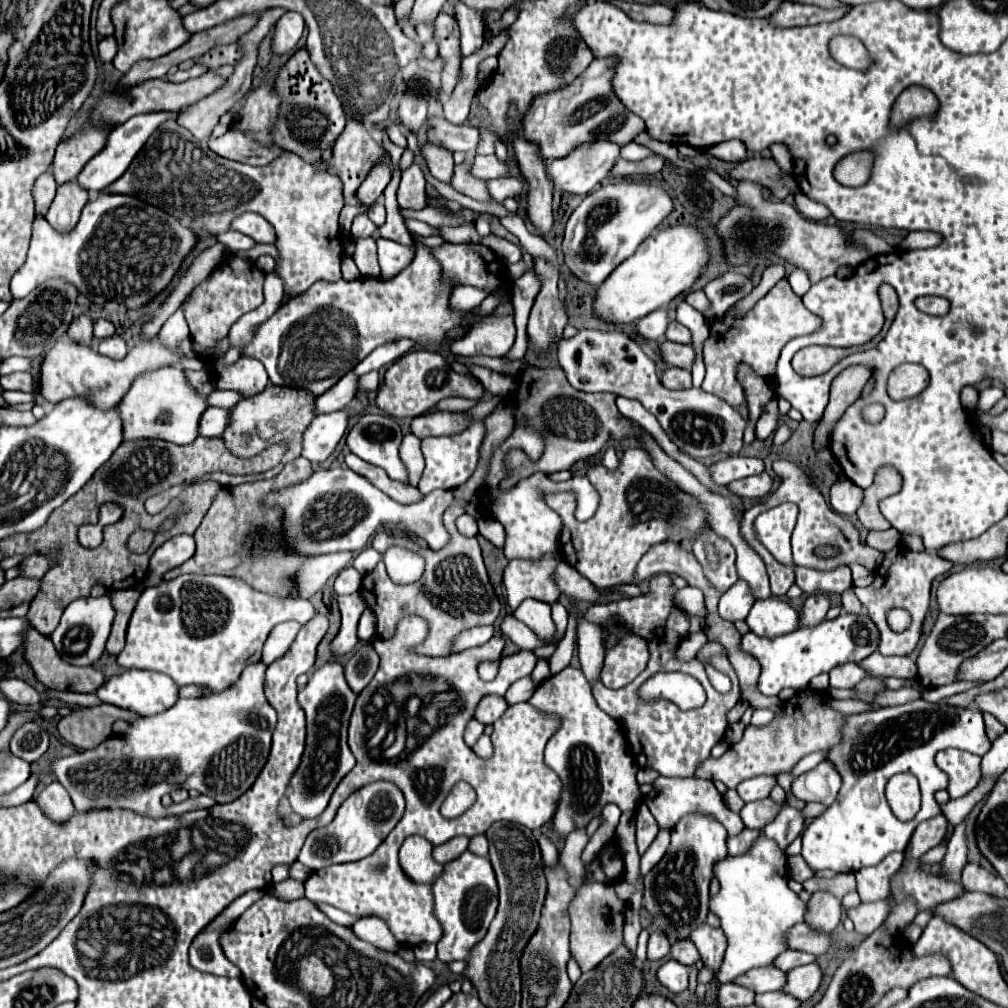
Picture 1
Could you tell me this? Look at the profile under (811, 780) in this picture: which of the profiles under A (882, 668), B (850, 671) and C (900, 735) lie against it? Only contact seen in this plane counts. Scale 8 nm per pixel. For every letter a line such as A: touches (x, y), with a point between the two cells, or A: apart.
A: apart
B: apart
C: touches (839, 775)

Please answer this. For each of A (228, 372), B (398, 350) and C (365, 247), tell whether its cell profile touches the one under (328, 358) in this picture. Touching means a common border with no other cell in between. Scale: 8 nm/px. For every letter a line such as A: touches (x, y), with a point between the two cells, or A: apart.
A: touches (261, 363)
B: touches (382, 345)
C: touches (370, 277)

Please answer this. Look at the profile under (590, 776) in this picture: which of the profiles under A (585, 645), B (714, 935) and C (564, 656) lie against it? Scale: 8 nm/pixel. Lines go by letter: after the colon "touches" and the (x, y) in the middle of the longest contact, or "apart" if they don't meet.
A: touches (585, 675)
B: apart
C: touches (559, 671)

